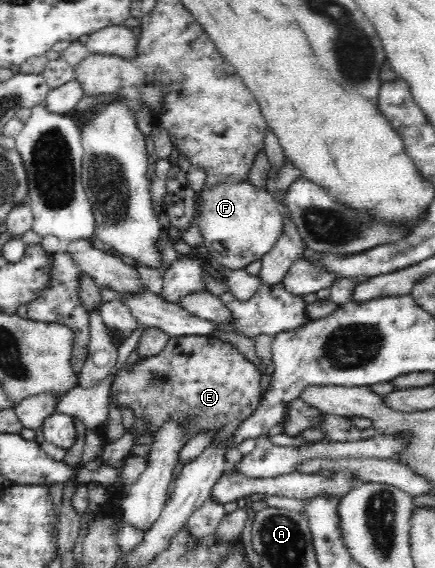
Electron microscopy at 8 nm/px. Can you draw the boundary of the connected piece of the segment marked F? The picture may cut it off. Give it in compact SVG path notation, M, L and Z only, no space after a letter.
M248 180L243 183L224 183L213 189L204 189L199 202L199 227L203 234L203 244L209 249L211 257L220 268L238 270L248 264L260 261L276 244L282 234L283 215L278 211L278 202L266 188L253 186Z

